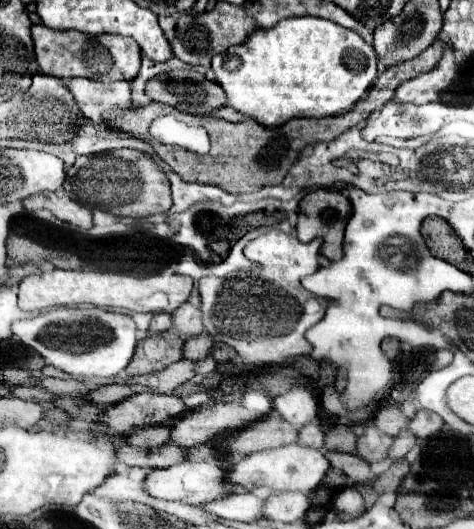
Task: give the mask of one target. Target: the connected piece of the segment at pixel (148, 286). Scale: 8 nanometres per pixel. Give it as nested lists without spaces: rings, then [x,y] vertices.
[[[53,270],[43,274],[33,274],[19,284],[19,308],[25,312],[37,312],[51,306],[71,306],[71,304],[93,304],[101,308],[129,308],[133,312],[173,312],[177,306],[187,302],[193,288],[193,278],[173,272],[161,272],[149,278],[135,278],[123,272],[103,272],[103,270]]]

